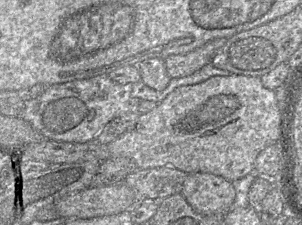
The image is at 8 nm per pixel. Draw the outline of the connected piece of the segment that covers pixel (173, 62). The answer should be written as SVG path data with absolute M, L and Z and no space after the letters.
M217 38L189 53L167 57L164 62L168 75L171 79L189 76L210 64L216 52L224 46L227 39Z

